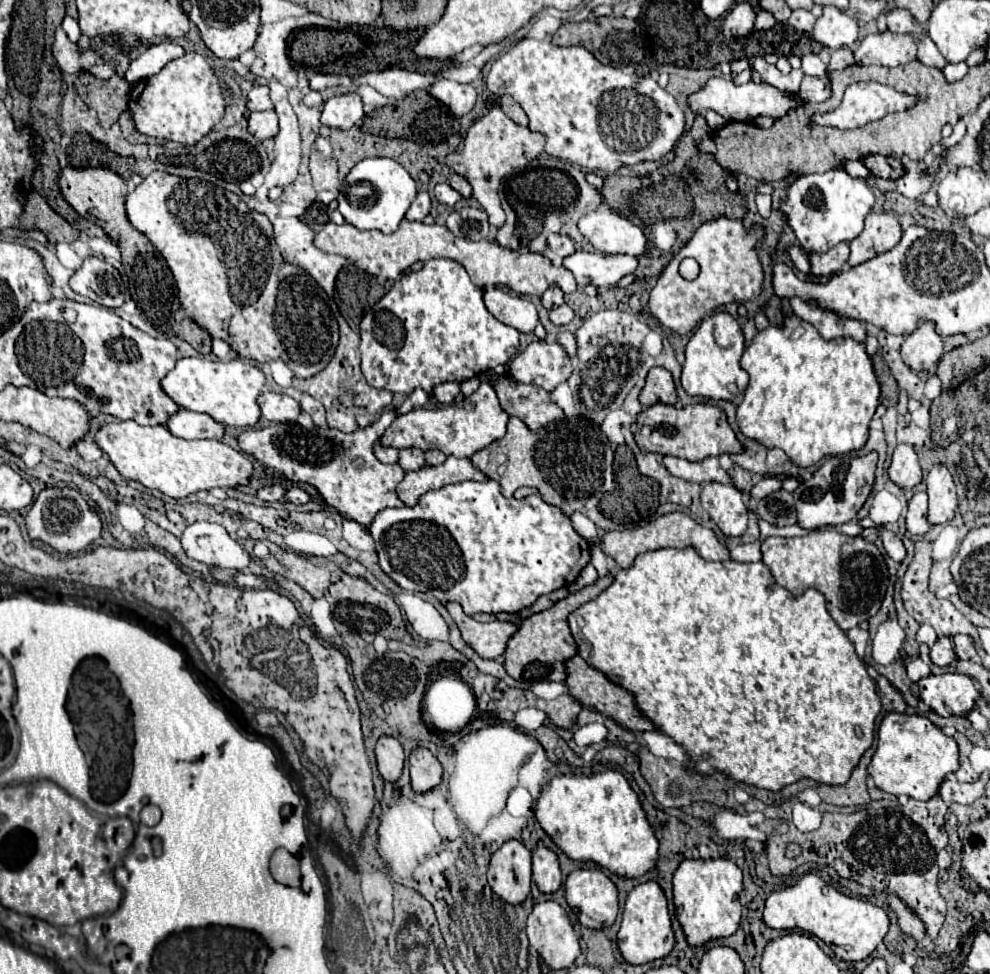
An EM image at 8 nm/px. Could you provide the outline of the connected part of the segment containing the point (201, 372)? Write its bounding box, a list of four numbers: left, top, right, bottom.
[162,338,266,428]

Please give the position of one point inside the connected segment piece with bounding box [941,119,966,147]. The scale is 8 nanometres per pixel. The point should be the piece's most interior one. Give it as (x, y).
(959, 130)

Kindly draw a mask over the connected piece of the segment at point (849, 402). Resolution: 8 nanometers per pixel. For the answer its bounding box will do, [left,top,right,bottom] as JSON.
[736,316,880,466]

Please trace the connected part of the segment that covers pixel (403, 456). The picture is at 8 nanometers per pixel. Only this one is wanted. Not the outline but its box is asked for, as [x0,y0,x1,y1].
[398,448,426,472]

